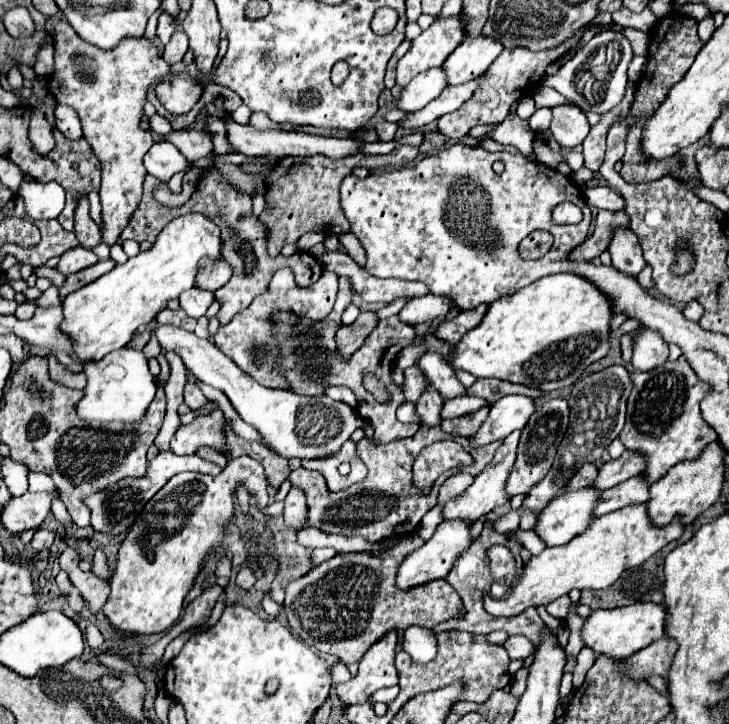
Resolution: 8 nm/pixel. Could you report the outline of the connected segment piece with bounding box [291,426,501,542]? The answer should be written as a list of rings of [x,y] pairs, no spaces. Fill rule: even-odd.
[[[421,426],[415,436],[405,438],[405,440],[399,440],[399,442],[389,442],[387,446],[375,446],[375,444],[371,444],[369,438],[359,440],[359,442],[357,442],[357,452],[359,452],[361,460],[367,464],[369,474],[367,474],[367,478],[365,478],[361,484],[353,484],[353,486],[349,486],[347,490],[341,490],[341,492],[331,492],[331,490],[327,488],[327,482],[325,482],[325,478],[321,476],[321,472],[311,472],[311,470],[307,470],[307,468],[293,470],[293,472],[291,472],[291,484],[297,486],[297,488],[301,488],[301,490],[305,492],[305,496],[307,496],[309,520],[307,520],[305,526],[315,526],[315,528],[319,528],[319,530],[323,530],[323,532],[327,532],[327,534],[343,534],[343,536],[347,536],[347,538],[361,536],[361,538],[365,538],[367,542],[377,542],[377,540],[381,540],[381,538],[389,538],[391,534],[397,534],[397,536],[413,534],[413,532],[417,530],[417,524],[419,524],[421,518],[425,516],[425,512],[431,510],[431,508],[437,504],[439,486],[441,486],[451,474],[455,474],[455,472],[469,472],[469,474],[477,476],[477,474],[487,466],[487,462],[491,460],[493,452],[495,452],[495,446],[501,444],[501,442],[497,442],[497,444],[489,444],[489,446],[483,446],[483,448],[471,448],[469,438],[453,436],[455,442],[459,442],[461,446],[465,446],[465,450],[473,452],[475,464],[473,464],[473,466],[467,466],[467,468],[453,468],[453,470],[447,470],[447,472],[435,482],[435,486],[433,486],[433,490],[429,492],[429,496],[421,496],[419,490],[417,490],[417,488],[413,486],[413,482],[411,482],[411,468],[413,468],[413,462],[417,460],[419,452],[421,452],[421,446],[431,446],[431,444],[441,442],[441,440],[451,440],[451,434],[443,432],[441,428],[425,428],[425,426]]]

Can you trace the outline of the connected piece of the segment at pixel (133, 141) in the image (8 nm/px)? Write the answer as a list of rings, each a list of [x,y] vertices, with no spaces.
[[[61,20],[55,26],[55,72],[47,76],[49,92],[59,104],[71,106],[83,124],[83,136],[89,140],[95,156],[101,162],[101,206],[103,206],[103,242],[115,244],[121,230],[127,226],[143,192],[145,166],[143,156],[151,148],[149,130],[139,128],[147,90],[157,80],[169,76],[171,66],[159,56],[155,44],[147,38],[125,38],[117,48],[103,50],[81,40],[75,30]]]

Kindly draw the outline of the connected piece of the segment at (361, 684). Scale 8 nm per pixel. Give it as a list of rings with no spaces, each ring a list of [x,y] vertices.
[[[391,630],[391,634],[385,634],[385,638],[367,650],[359,662],[357,676],[335,688],[345,704],[367,704],[373,692],[397,684],[397,672],[393,666],[395,644],[397,632]]]

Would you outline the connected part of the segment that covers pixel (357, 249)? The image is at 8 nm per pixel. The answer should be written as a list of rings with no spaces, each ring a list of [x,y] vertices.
[[[347,232],[347,234],[345,234],[345,236],[341,236],[341,238],[345,238],[345,242],[341,240],[341,244],[345,246],[347,254],[349,254],[349,256],[359,264],[359,266],[363,266],[363,264],[367,262],[367,256],[365,256],[365,250],[363,250],[361,242],[355,238],[355,234]]]

